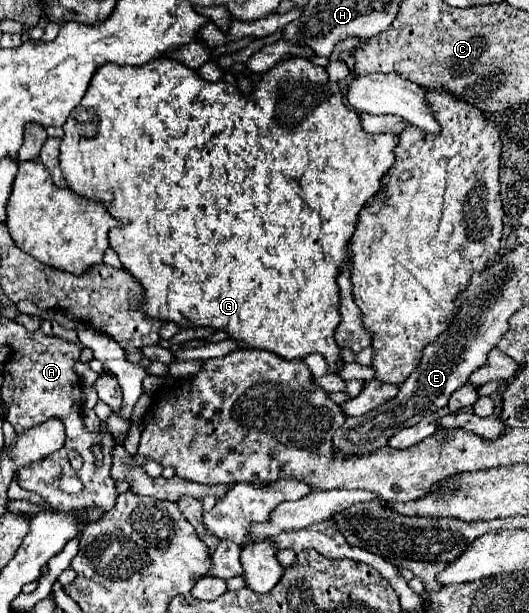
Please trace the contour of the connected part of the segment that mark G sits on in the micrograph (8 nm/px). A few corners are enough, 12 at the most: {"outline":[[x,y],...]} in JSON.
{"outline":[[109,63],[68,189],[140,309],[340,371],[394,163],[340,83]]}

